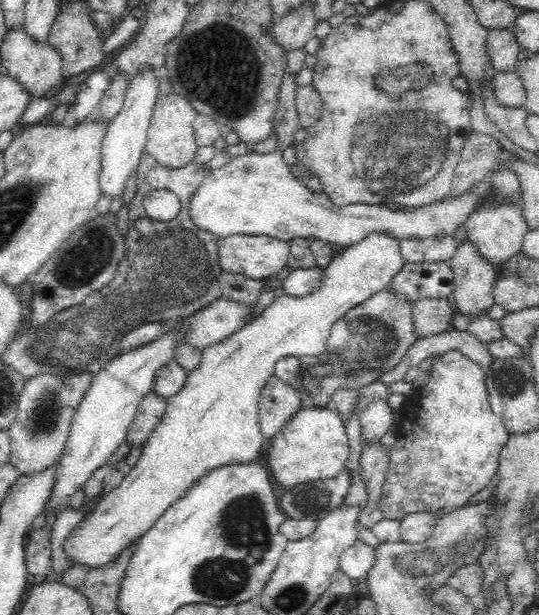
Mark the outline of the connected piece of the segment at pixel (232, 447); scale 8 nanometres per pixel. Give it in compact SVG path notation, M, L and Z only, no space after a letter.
M384 230L371 231L360 241L337 249L332 261L324 268L324 280L318 289L303 296L286 293L276 296L274 302L254 321L240 327L232 337L202 350L200 364L197 369L188 372L184 388L167 399L167 411L144 443L143 453L134 469L114 491L102 497L94 514L82 519L66 539L64 548L70 566L74 562L99 566L112 561L132 540L142 537L143 533L158 521L158 517L161 517L174 501L178 501L204 472L225 463L247 462L262 457L267 442L259 426L259 398L268 381L275 376L278 360L283 357L317 356L324 353L332 325L355 305L392 285L394 277L406 264L406 258L400 250L400 239Z

